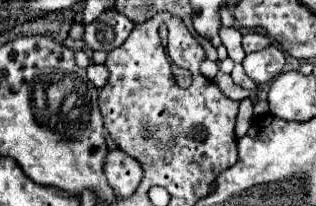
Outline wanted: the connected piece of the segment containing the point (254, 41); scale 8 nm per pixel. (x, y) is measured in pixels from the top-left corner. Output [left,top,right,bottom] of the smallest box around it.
[243,32,271,54]

